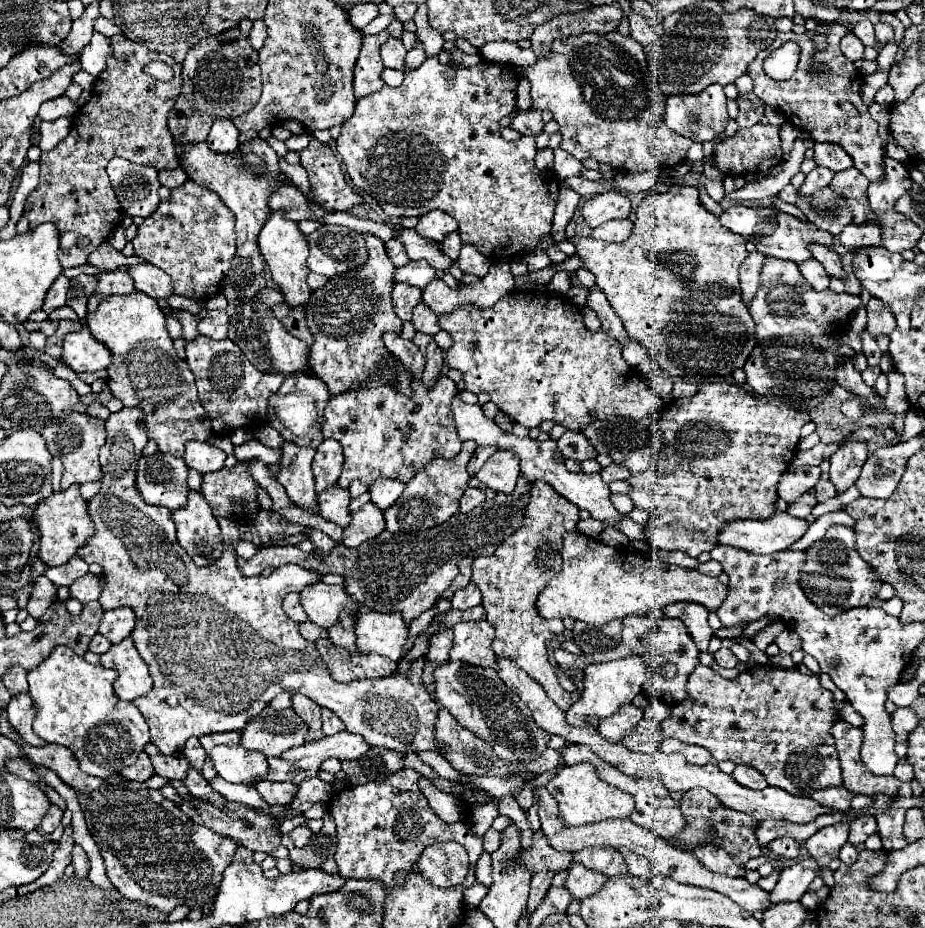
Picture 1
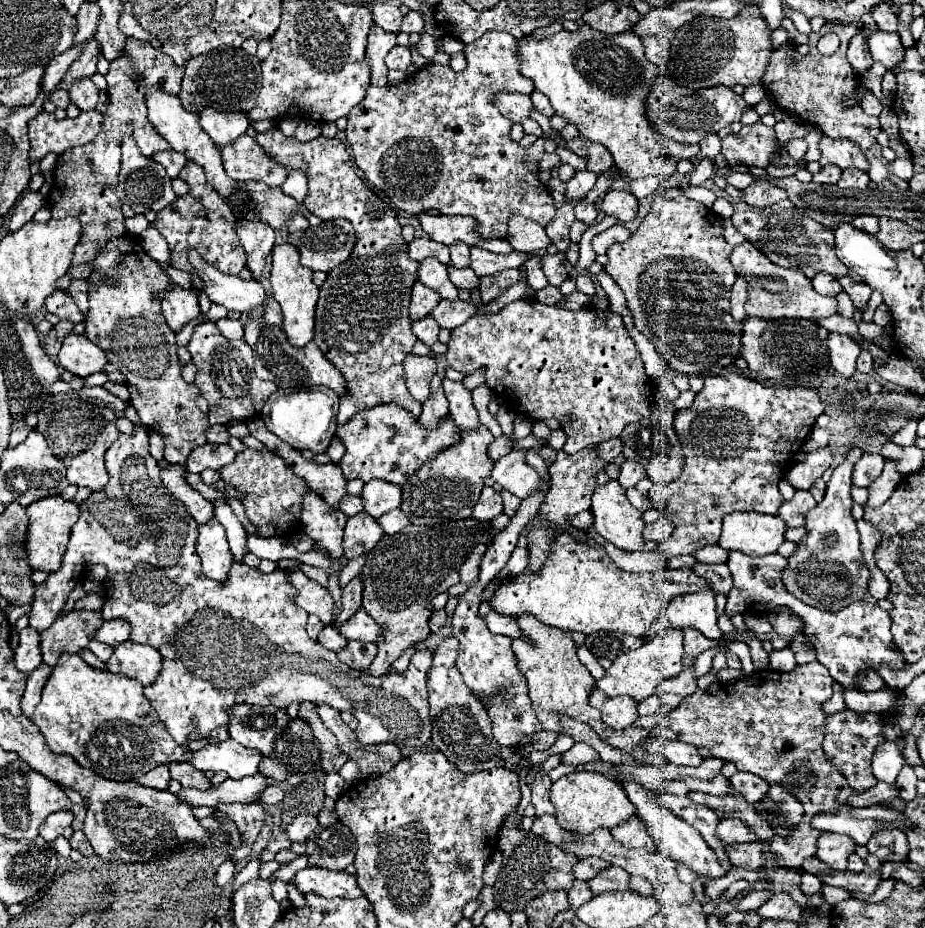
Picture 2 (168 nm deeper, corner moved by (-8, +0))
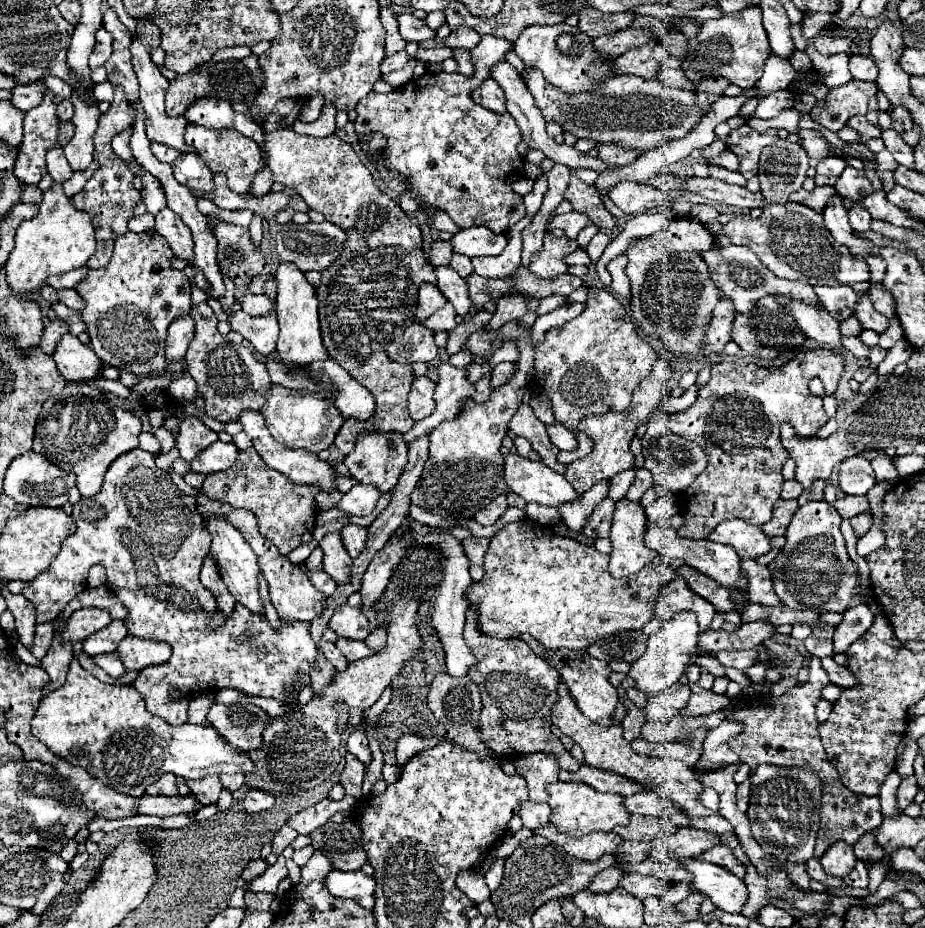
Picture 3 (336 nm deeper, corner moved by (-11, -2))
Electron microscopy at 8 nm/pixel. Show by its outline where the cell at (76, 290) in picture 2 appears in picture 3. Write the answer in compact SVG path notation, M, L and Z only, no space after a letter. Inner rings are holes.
M60 289L58 291L58 301L62 301L66 307L82 311L84 309L84 301L82 297L76 293L76 289Z

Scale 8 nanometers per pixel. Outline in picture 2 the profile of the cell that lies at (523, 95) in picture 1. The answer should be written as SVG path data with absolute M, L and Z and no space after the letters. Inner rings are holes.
M533 91L533 93L531 93L531 101L533 101L533 107L535 107L537 111L541 111L543 115L547 115L547 117L553 117L553 115L555 115L553 107L549 105L549 99L547 99L545 95L541 95L541 91Z

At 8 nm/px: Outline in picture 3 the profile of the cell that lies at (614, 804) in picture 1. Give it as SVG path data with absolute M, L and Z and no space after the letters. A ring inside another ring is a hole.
M562 781L548 785L546 791L550 795L548 805L552 809L550 823L556 825L560 833L582 837L592 831L612 831L616 825L630 823L630 813L624 811L624 803L622 803L624 797L620 795L600 793L594 787L588 787L586 783L562 783Z

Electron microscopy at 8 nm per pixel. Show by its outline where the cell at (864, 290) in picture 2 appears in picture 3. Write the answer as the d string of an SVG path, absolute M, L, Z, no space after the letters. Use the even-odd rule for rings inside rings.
M868 291L860 293L860 301L858 301L858 307L854 311L856 319L862 323L864 329L872 329L872 331L886 331L888 329L888 317L884 317L882 313L878 313L868 297Z

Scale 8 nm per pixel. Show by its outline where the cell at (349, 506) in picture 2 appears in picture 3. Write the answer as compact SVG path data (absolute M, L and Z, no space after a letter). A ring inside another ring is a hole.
M320 491L316 495L316 503L318 503L318 509L320 511L328 511L332 507L336 507L336 503L342 499L342 493L340 491L330 491L330 493L324 493Z

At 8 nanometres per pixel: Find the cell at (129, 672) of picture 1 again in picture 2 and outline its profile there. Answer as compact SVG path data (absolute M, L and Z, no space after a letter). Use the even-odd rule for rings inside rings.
M125 641L115 647L107 667L111 673L121 673L129 679L149 685L149 681L153 681L155 673L161 669L161 653L149 645Z

